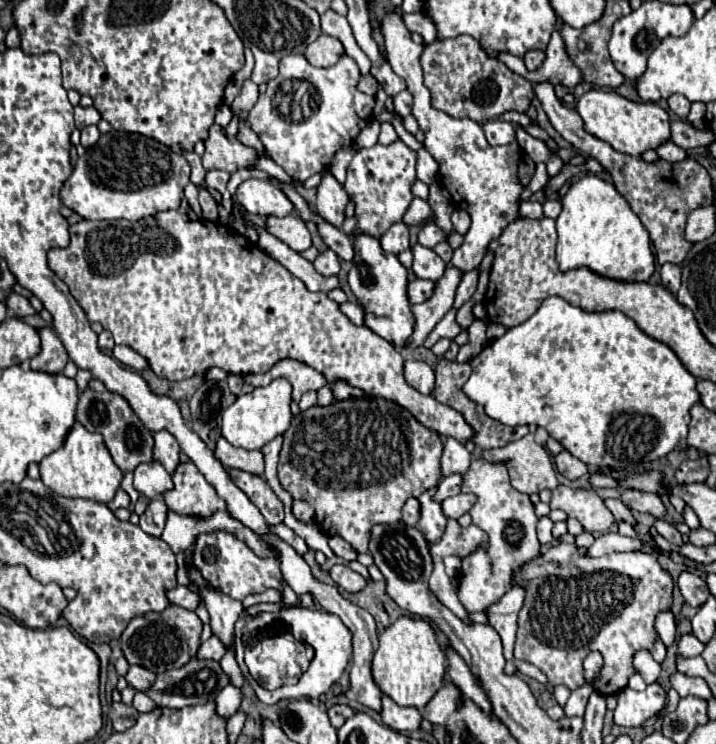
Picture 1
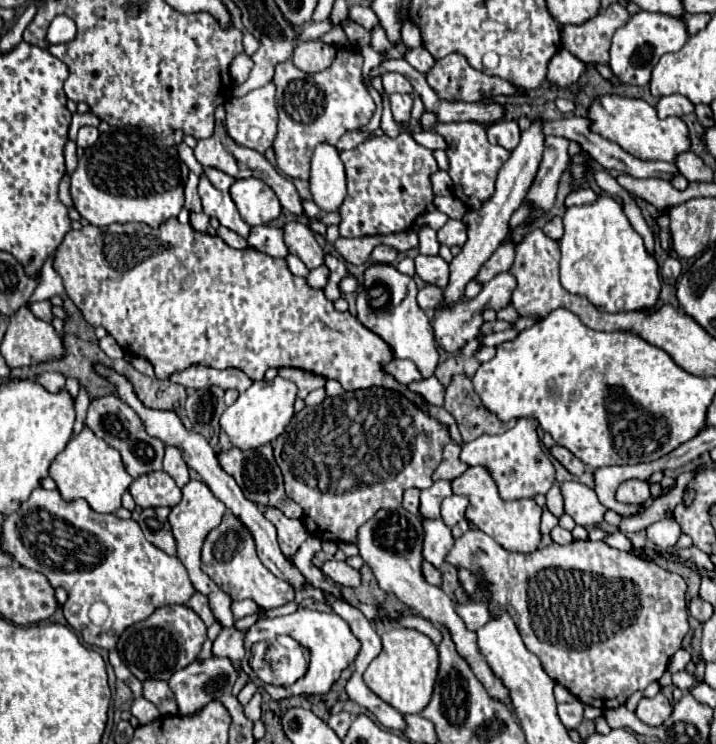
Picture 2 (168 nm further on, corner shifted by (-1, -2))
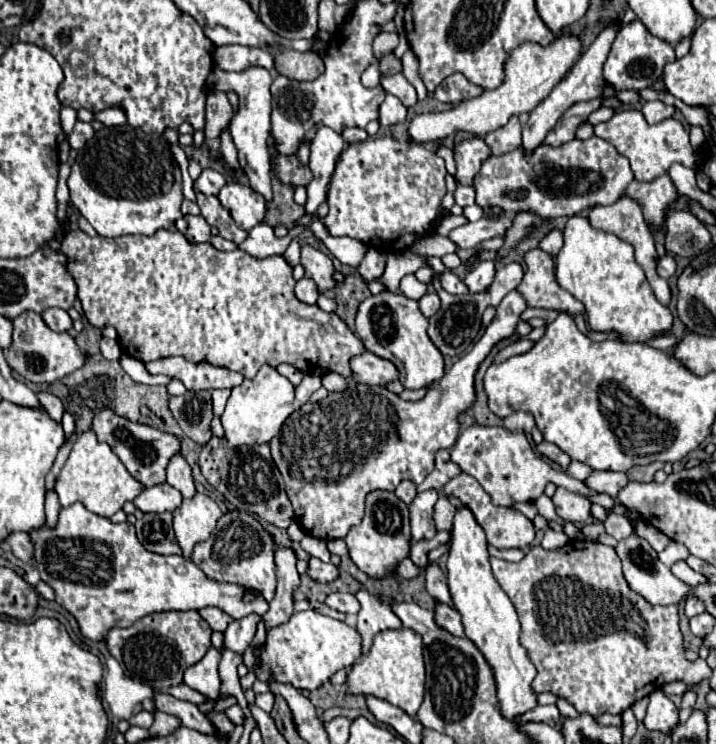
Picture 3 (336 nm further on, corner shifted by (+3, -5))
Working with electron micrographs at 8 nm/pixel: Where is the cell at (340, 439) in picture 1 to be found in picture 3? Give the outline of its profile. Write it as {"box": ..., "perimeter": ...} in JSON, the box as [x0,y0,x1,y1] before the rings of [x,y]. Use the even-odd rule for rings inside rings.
{"box":[269,290,525,540],"perimeter":[[[511,290],[501,304],[497,306],[497,316],[485,330],[483,338],[473,346],[469,354],[465,354],[453,368],[441,378],[439,388],[431,388],[427,396],[419,402],[405,402],[397,394],[389,392],[383,386],[367,386],[367,384],[349,384],[345,392],[333,392],[323,402],[307,402],[299,410],[295,410],[279,434],[269,442],[271,456],[285,480],[287,496],[295,510],[295,520],[303,526],[303,530],[321,540],[345,538],[349,528],[357,526],[365,514],[365,498],[373,490],[393,492],[401,480],[411,480],[421,484],[425,476],[435,468],[435,454],[441,448],[451,448],[459,436],[457,416],[467,410],[475,402],[473,376],[489,354],[489,350],[503,338],[509,338],[515,332],[515,324],[519,322],[519,314],[525,310],[523,296],[517,290]]]}

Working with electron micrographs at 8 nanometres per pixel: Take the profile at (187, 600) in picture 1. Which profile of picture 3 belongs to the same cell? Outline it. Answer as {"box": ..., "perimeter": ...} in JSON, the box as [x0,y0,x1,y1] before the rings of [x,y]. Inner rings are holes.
{"box":[199,606,231,632],"perimeter":[[[213,606],[201,608],[199,614],[201,614],[201,618],[211,626],[211,630],[217,630],[217,632],[223,632],[223,630],[229,626],[229,622],[231,622],[231,618],[229,618],[223,610],[213,608]]]}

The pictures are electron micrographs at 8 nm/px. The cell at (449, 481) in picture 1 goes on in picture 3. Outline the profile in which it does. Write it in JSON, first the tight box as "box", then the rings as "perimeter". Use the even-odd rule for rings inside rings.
{"box":[409,490,439,544],"perimeter":[[[425,490],[419,492],[417,498],[409,504],[411,512],[411,544],[423,538],[433,538],[435,536],[435,526],[433,526],[433,506],[439,498],[437,490]]]}

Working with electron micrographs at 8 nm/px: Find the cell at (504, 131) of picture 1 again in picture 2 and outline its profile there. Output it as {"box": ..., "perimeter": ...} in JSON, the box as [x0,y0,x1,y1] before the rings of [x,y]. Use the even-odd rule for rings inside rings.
{"box":[487,121,519,151],"perimeter":[[[505,121],[505,123],[495,123],[487,129],[487,135],[489,135],[489,141],[495,143],[495,145],[501,145],[505,147],[507,151],[513,151],[519,143],[519,125],[517,121]]]}

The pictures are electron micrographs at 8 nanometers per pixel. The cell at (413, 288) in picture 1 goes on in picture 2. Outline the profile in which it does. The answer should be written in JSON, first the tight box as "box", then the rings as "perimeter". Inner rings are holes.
{"box":[417,285,443,311],"perimeter":[[[425,285],[423,289],[419,289],[419,295],[417,295],[417,301],[419,301],[419,307],[423,311],[433,311],[443,299],[443,291],[435,285]]]}

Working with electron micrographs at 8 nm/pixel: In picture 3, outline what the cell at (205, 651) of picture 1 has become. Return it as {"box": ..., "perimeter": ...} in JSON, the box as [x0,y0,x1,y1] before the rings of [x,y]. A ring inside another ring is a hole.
{"box":[223,614,261,656],"perimeter":[[[249,614],[247,618],[231,622],[227,626],[227,630],[223,632],[223,636],[225,636],[223,638],[223,650],[231,650],[231,652],[241,656],[247,650],[247,646],[251,644],[251,640],[253,640],[259,620],[261,620],[261,616]]]}

